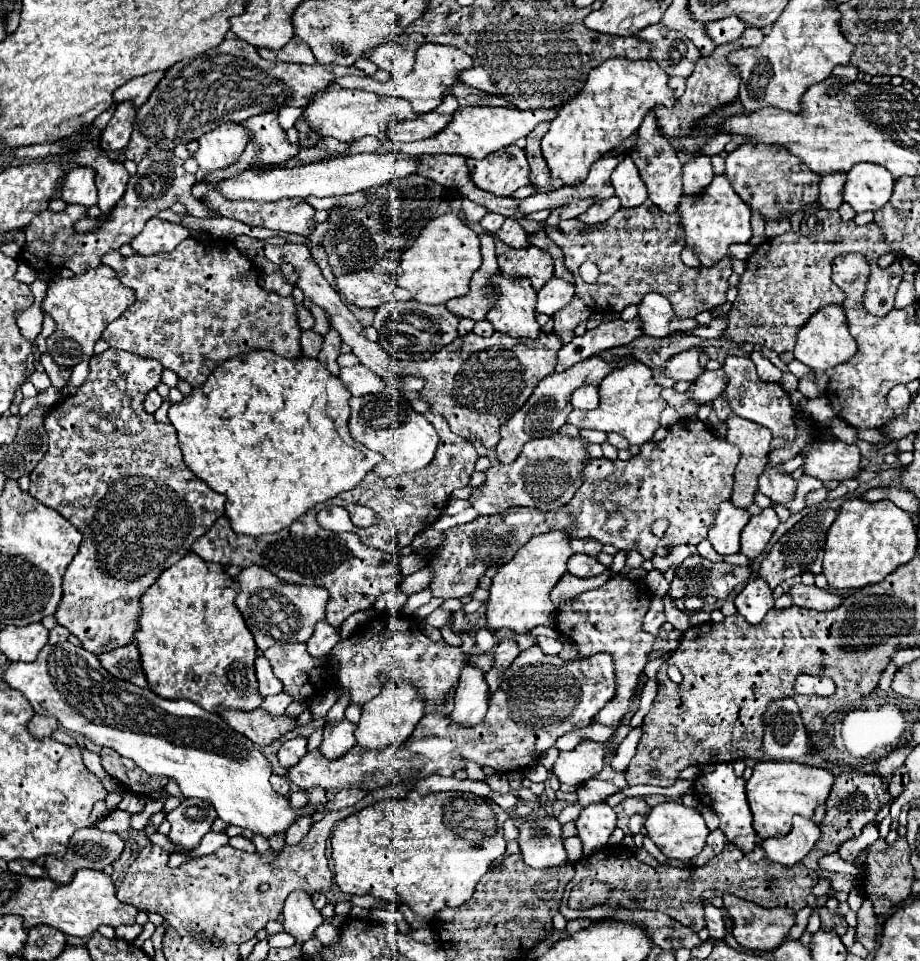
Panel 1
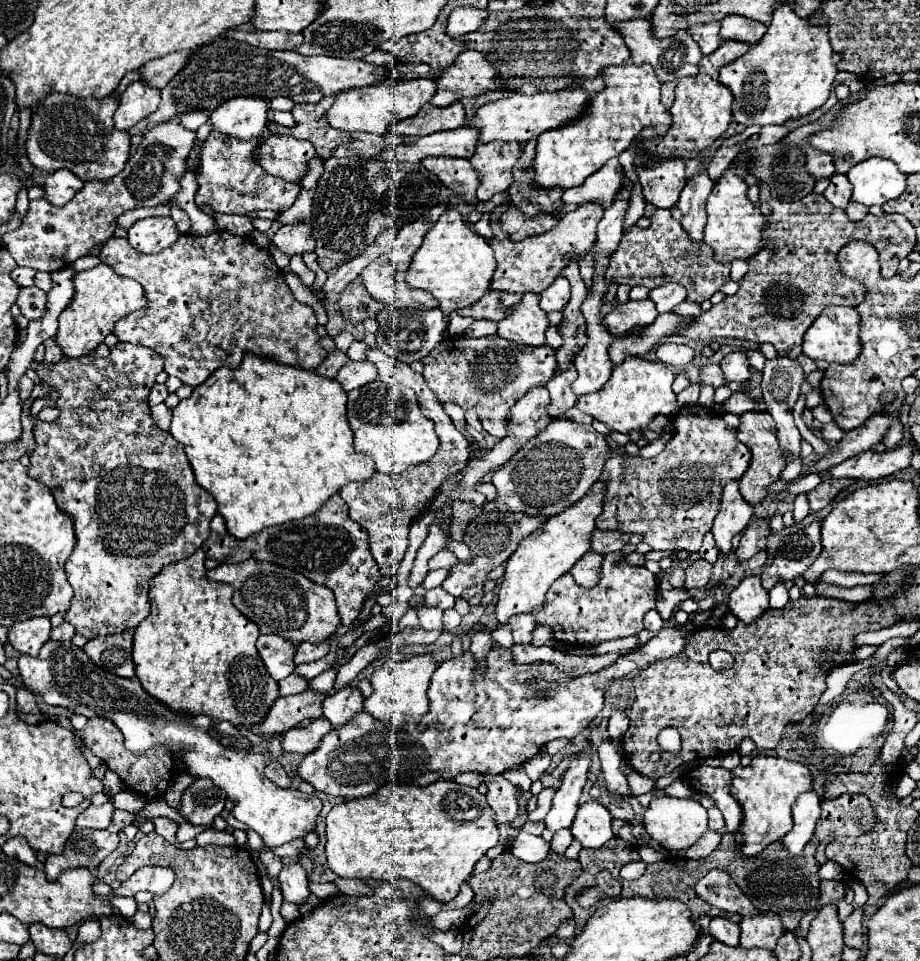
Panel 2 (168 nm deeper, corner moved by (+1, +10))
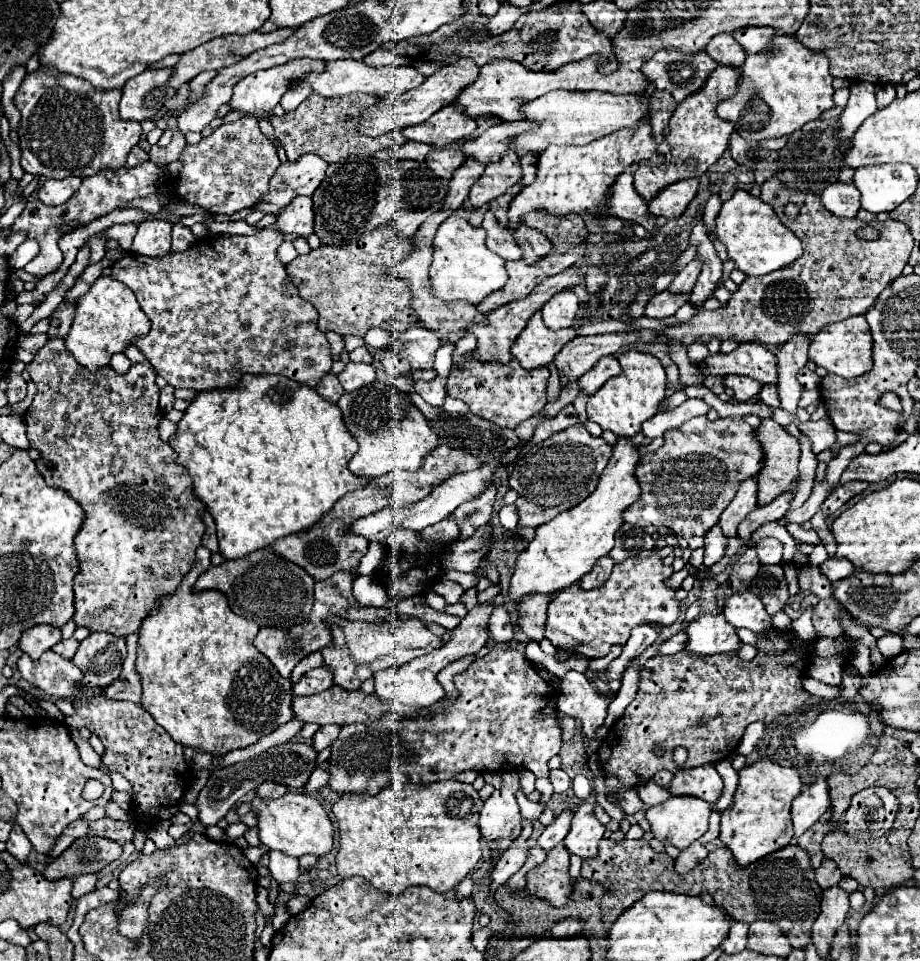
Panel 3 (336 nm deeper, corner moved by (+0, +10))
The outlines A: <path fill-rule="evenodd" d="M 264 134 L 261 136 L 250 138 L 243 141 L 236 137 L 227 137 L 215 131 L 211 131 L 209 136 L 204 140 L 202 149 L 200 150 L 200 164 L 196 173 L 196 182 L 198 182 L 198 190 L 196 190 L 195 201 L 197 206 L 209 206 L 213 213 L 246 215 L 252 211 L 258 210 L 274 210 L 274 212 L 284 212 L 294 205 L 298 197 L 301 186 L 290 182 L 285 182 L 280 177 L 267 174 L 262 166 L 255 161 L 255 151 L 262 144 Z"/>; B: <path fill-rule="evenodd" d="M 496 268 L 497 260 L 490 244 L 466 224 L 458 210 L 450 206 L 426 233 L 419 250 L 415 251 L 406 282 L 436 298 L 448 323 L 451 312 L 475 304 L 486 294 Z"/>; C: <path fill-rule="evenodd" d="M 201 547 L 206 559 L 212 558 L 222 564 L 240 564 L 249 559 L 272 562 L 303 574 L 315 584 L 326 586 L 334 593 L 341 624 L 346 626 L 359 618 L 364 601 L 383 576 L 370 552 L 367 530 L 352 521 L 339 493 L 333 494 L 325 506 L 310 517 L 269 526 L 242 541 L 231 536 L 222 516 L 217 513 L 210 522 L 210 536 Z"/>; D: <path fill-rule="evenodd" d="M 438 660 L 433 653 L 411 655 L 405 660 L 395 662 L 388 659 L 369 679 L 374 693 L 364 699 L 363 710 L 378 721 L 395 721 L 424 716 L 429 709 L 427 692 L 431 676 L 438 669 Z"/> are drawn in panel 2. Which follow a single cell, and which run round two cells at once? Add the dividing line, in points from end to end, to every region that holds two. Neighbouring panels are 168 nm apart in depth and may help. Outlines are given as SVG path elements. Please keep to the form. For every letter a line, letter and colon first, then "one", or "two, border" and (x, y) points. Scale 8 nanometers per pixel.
A: one
B: one
C: one
D: one

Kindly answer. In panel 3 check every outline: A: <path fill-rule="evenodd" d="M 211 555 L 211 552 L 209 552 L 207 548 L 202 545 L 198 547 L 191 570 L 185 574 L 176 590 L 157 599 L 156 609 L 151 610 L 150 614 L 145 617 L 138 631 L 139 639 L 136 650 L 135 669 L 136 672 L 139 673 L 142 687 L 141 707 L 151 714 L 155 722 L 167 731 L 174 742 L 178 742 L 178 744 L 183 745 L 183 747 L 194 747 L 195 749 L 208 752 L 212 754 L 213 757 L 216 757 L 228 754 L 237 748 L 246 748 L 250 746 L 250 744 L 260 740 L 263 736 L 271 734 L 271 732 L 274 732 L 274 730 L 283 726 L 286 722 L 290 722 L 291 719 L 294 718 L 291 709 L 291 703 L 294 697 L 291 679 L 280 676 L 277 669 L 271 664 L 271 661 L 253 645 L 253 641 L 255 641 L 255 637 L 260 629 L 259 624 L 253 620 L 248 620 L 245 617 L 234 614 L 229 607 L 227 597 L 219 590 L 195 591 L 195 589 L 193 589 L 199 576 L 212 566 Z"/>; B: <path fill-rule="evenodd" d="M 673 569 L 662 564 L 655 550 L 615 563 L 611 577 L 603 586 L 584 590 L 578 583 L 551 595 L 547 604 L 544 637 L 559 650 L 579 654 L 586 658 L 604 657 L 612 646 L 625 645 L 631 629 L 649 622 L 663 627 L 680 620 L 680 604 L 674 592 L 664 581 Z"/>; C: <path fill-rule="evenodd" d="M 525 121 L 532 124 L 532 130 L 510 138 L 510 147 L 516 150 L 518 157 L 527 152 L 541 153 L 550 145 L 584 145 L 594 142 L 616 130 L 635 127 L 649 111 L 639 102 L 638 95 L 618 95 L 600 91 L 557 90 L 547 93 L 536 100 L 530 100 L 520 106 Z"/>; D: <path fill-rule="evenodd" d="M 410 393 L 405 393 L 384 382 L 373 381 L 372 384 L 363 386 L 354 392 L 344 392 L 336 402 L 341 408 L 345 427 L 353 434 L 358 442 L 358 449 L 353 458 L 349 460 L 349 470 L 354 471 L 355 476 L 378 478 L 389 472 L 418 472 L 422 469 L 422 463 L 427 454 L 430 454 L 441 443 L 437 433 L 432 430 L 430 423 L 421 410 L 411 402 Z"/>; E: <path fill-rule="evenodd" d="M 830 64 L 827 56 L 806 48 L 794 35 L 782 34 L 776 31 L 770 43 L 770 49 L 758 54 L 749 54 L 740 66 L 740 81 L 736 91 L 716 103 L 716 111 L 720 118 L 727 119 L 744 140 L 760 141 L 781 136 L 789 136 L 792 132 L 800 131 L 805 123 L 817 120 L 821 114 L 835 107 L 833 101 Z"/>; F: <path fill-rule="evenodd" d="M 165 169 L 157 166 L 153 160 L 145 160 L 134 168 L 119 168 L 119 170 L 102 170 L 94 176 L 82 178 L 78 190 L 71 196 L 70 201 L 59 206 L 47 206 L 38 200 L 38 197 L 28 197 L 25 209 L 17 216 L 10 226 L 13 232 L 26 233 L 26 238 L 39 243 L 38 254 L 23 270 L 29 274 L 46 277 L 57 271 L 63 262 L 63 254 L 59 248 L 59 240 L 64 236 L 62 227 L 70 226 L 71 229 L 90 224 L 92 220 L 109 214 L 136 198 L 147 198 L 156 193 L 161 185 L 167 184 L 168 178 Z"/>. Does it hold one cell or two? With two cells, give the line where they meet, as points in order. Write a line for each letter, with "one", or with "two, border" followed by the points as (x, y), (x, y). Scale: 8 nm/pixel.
A: one
B: one
C: one
D: one
E: one
F: one

